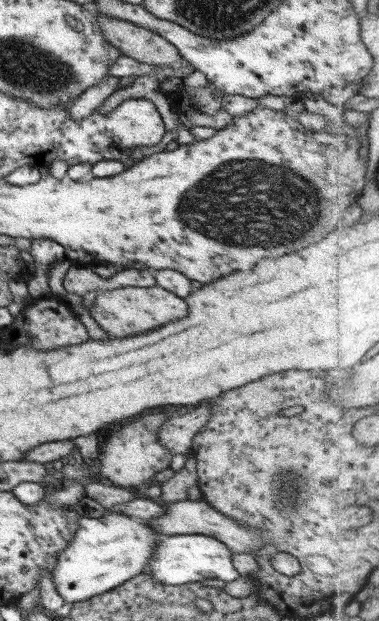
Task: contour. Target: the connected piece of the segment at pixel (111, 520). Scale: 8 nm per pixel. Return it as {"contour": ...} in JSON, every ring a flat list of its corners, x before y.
{"contour":[[107,512,101,518,83,517,79,519,79,522,80,527,71,539,69,547,63,549,57,555,58,561,52,573,52,581,65,603,84,601,96,594,106,593,108,590,114,589,116,586,145,572,146,566,152,558,151,555,157,547,157,540,163,536,157,534,156,530,147,523,133,520,131,515,127,516,127,514,121,514,121,512]]}

